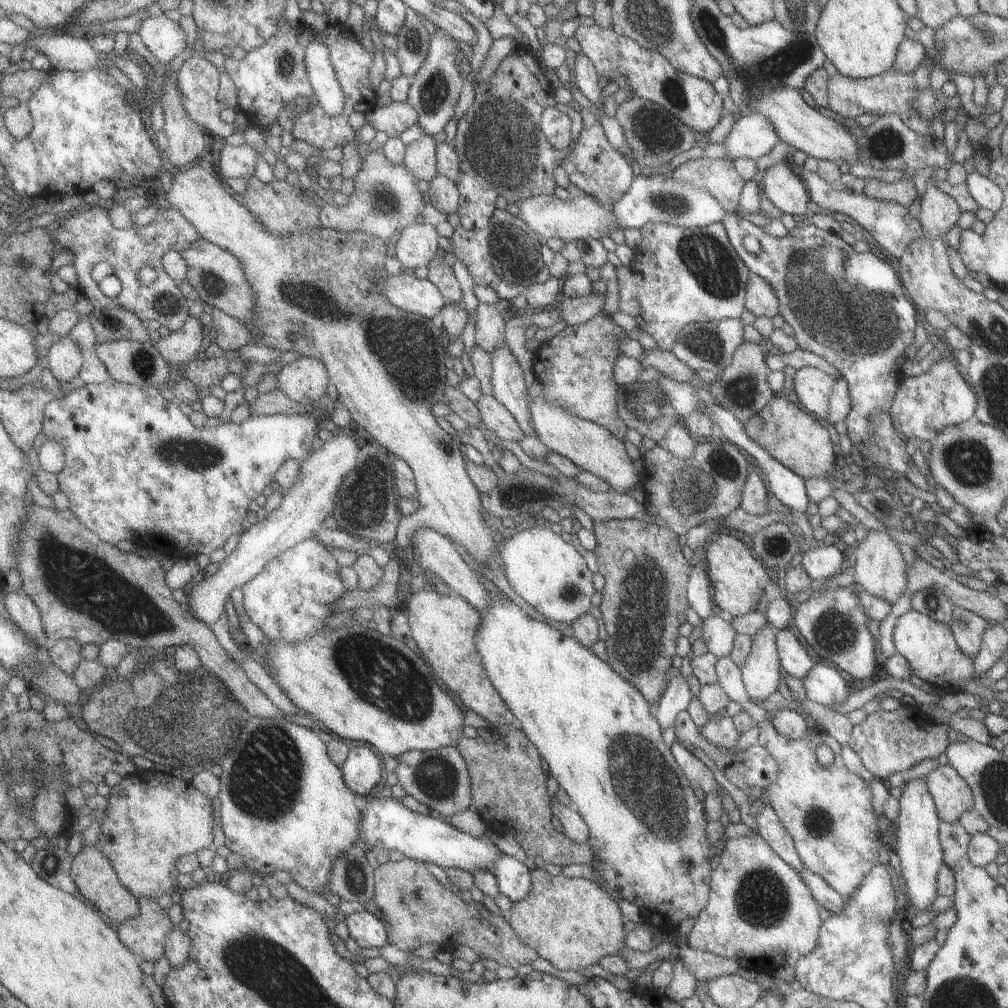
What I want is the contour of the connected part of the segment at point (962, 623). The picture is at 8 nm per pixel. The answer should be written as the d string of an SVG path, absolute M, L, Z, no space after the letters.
M961 607L955 608L950 626L956 646L960 648L960 652L964 652L964 656L970 656L970 658L978 656L982 636L988 625L989 623L978 614L973 614Z

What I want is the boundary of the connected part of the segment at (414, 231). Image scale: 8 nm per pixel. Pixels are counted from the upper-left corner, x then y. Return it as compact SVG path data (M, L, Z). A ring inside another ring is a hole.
M419 222L406 228L397 242L397 258L404 269L423 268L440 253L440 232L430 223Z

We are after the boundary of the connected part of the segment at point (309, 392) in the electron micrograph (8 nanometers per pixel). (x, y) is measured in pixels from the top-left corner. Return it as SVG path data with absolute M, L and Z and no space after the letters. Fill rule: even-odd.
M305 355L286 365L277 378L279 389L289 398L304 403L324 399L333 384L327 365Z

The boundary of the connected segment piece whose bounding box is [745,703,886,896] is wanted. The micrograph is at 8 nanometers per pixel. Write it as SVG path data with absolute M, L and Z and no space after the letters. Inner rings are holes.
M748 703L745 710L752 718L752 722L759 728L757 743L776 760L778 767L776 780L772 780L772 784L768 784L763 789L763 794L767 796L770 807L776 812L780 824L788 832L788 836L792 836L800 862L804 864L805 868L808 868L808 871L820 876L830 888L841 896L854 892L862 880L879 864L879 850L886 846L879 831L882 820L874 816L871 806L873 784L859 778L847 769L841 756L842 746L828 733L809 729L802 738L790 739L774 729L767 718L768 712L757 704ZM822 744L829 746L834 752L834 762L828 766L821 766L817 760L816 748Z

